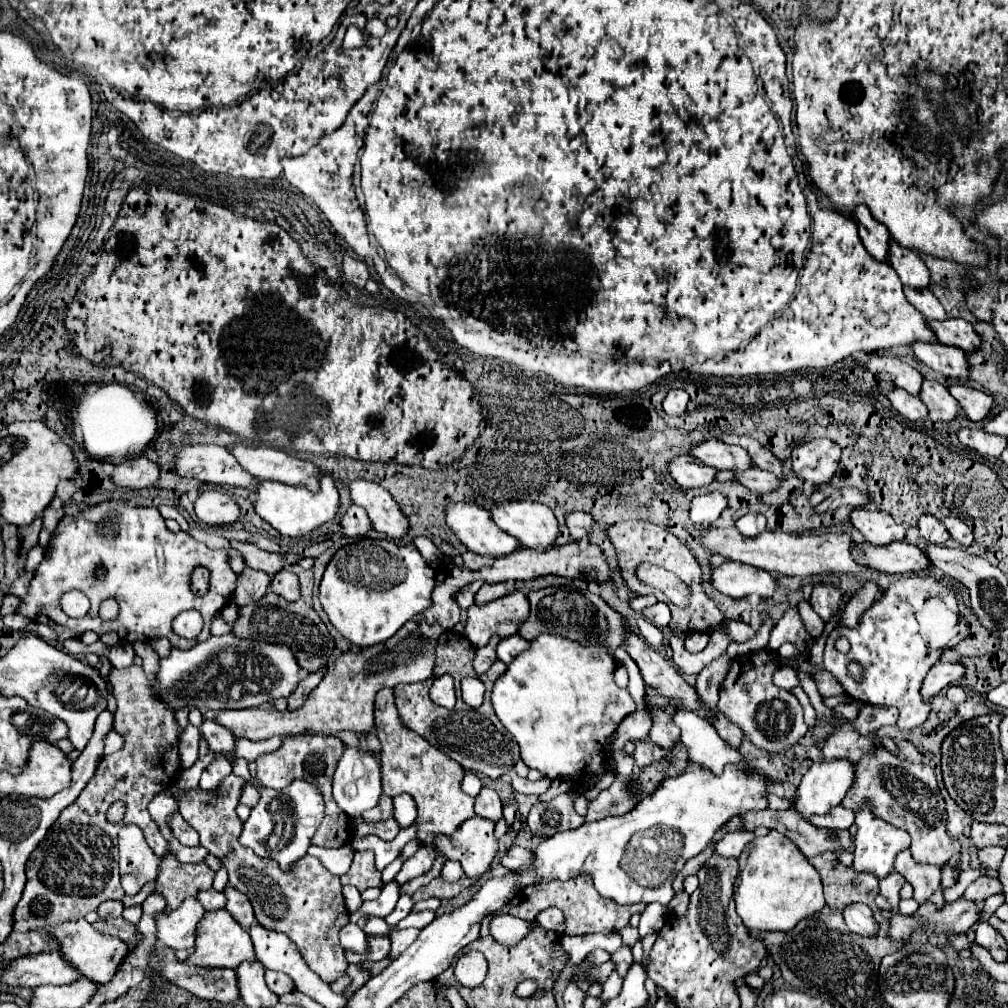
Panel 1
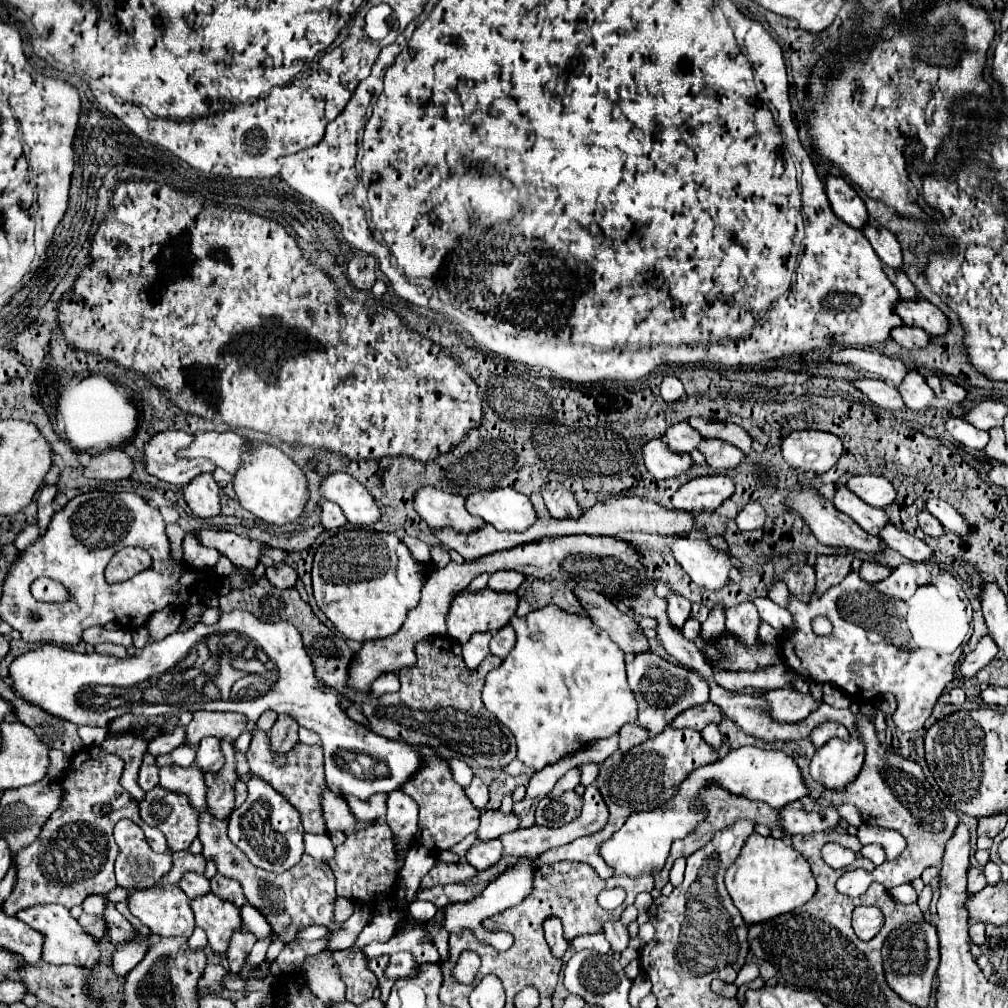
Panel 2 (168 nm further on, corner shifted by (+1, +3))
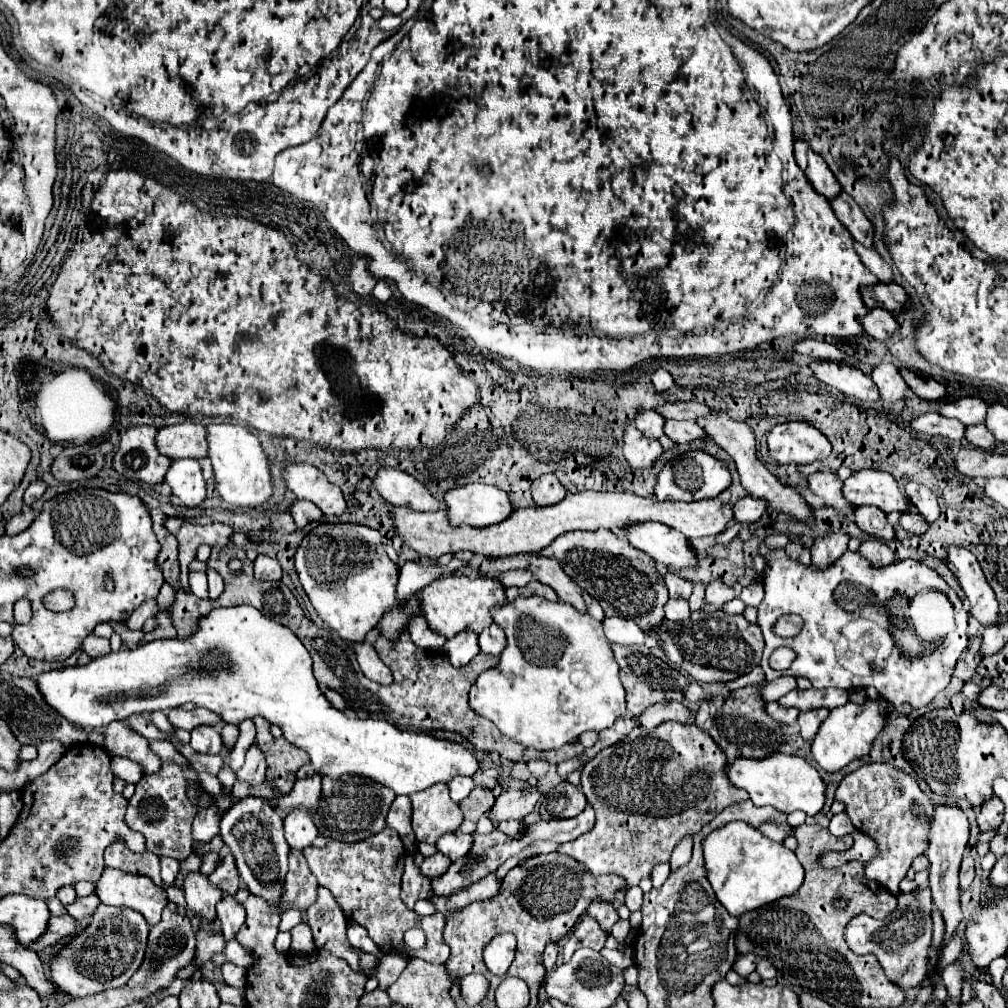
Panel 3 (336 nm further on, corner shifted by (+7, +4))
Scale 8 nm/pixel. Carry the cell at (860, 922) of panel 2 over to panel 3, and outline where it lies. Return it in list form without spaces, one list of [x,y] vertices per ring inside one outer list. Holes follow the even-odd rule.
[[[919,889],[915,893],[901,893],[897,901],[899,901],[897,911],[893,911],[881,921],[865,913],[855,915],[845,927],[845,941],[853,953],[875,955],[889,981],[895,983],[901,991],[909,991],[921,985],[927,975],[931,949],[931,909],[933,909],[931,891]]]

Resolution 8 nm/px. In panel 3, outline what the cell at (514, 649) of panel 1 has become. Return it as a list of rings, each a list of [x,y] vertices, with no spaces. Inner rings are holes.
[[[491,625],[487,627],[481,635],[479,635],[479,647],[483,653],[489,655],[501,655],[501,651],[505,649],[505,633],[501,631],[499,625]]]

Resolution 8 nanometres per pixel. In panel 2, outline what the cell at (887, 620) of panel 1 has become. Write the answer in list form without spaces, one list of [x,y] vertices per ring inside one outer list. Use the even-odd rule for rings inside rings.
[[[935,562],[901,564],[877,584],[867,584],[859,578],[857,572],[851,570],[841,584],[829,588],[821,596],[811,592],[809,602],[801,602],[797,596],[789,594],[789,602],[785,608],[793,616],[793,630],[781,638],[779,648],[787,666],[791,666],[799,676],[819,684],[831,682],[845,690],[851,698],[873,700],[879,694],[891,692],[899,704],[893,714],[893,722],[903,732],[913,732],[923,728],[925,720],[931,716],[937,698],[955,676],[955,664],[963,654],[963,646],[967,644],[969,634],[967,604],[969,600],[961,584]],[[913,608],[945,608],[947,614],[935,620],[927,616],[921,618],[923,614],[919,610],[913,612]],[[819,614],[827,616],[833,624],[833,632],[827,636],[815,636],[811,630],[811,620]]]

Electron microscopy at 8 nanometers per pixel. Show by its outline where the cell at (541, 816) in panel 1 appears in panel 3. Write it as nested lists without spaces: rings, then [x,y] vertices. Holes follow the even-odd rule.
[[[563,781],[543,793],[539,801],[539,815],[543,821],[569,819],[579,815],[587,805],[583,791],[569,781]]]

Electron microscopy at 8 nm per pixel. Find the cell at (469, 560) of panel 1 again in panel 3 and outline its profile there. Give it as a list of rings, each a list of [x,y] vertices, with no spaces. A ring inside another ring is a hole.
[[[585,491],[567,495],[561,503],[553,507],[533,507],[533,509],[515,509],[505,523],[497,523],[493,527],[469,527],[469,525],[451,525],[447,511],[435,511],[435,513],[417,513],[403,507],[393,507],[391,517],[395,521],[395,529],[403,543],[411,545],[419,555],[437,559],[445,553],[455,551],[471,551],[475,555],[485,557],[507,557],[517,553],[539,553],[541,549],[549,547],[559,535],[567,531],[597,531],[597,529],[627,529],[635,523],[645,521],[659,521],[665,523],[679,533],[683,533],[687,539],[697,537],[713,537],[721,533],[727,523],[731,521],[733,513],[731,507],[723,509],[723,503],[719,497],[715,499],[703,499],[693,503],[681,503],[681,501],[657,501],[639,497],[633,493],[597,493],[597,491]]]

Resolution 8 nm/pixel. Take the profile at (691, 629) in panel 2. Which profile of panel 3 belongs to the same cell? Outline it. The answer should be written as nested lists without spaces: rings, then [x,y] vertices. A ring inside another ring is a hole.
[[[671,599],[665,605],[665,617],[673,623],[681,623],[681,621],[689,621],[691,611],[689,611],[689,603],[687,601],[675,601]]]

